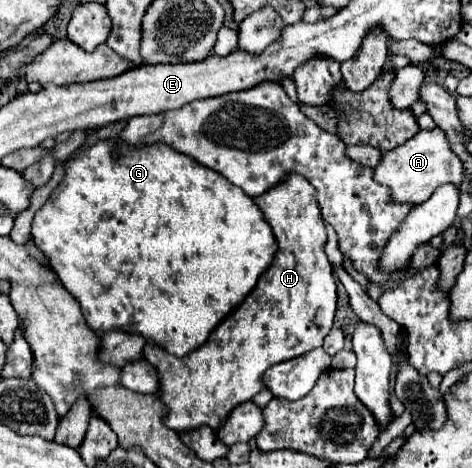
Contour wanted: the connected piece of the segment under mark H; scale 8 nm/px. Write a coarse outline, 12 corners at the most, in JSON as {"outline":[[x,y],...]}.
{"outline":[[315,188],[255,204],[279,250],[201,348],[151,342],[163,424],[219,430],[319,348],[337,284]]}

